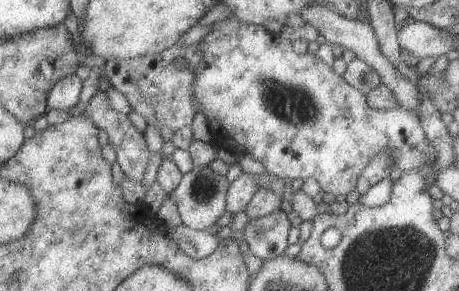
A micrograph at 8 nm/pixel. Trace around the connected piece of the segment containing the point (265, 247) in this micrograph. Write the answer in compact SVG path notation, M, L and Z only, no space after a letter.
M281 210L269 213L268 215L249 219L241 229L243 240L249 249L249 253L256 256L258 259L269 260L279 256L284 249L288 247L288 231L290 231L290 223L286 218L286 213Z

